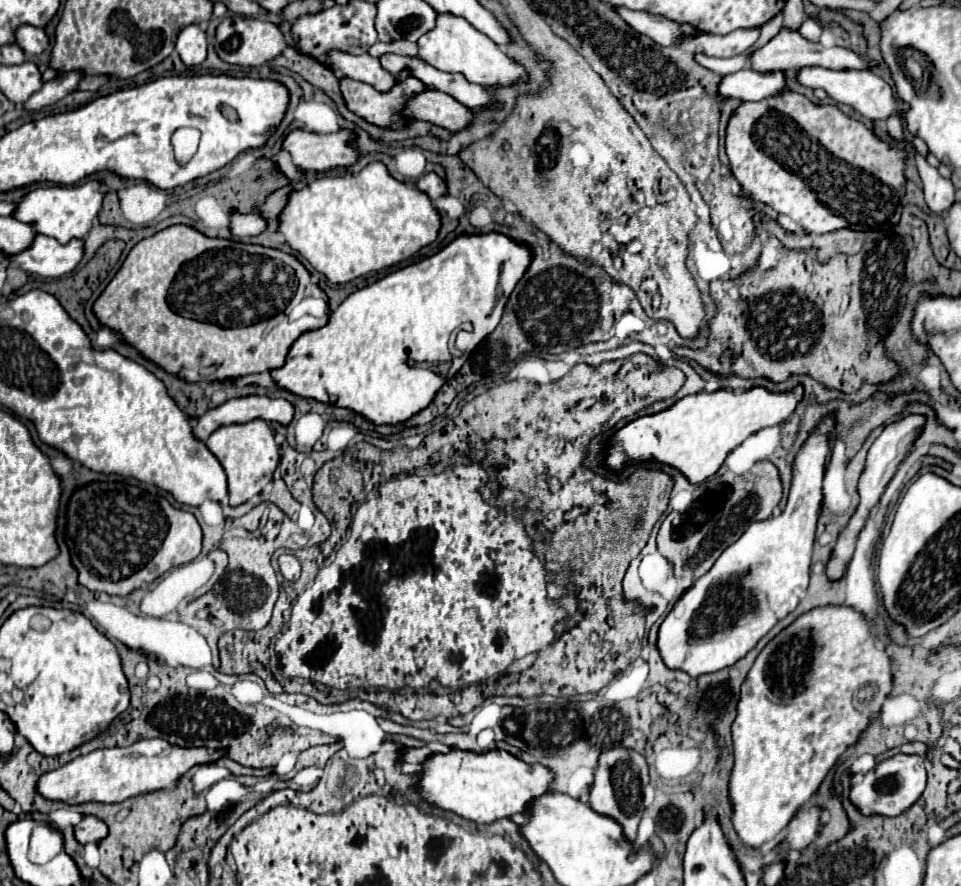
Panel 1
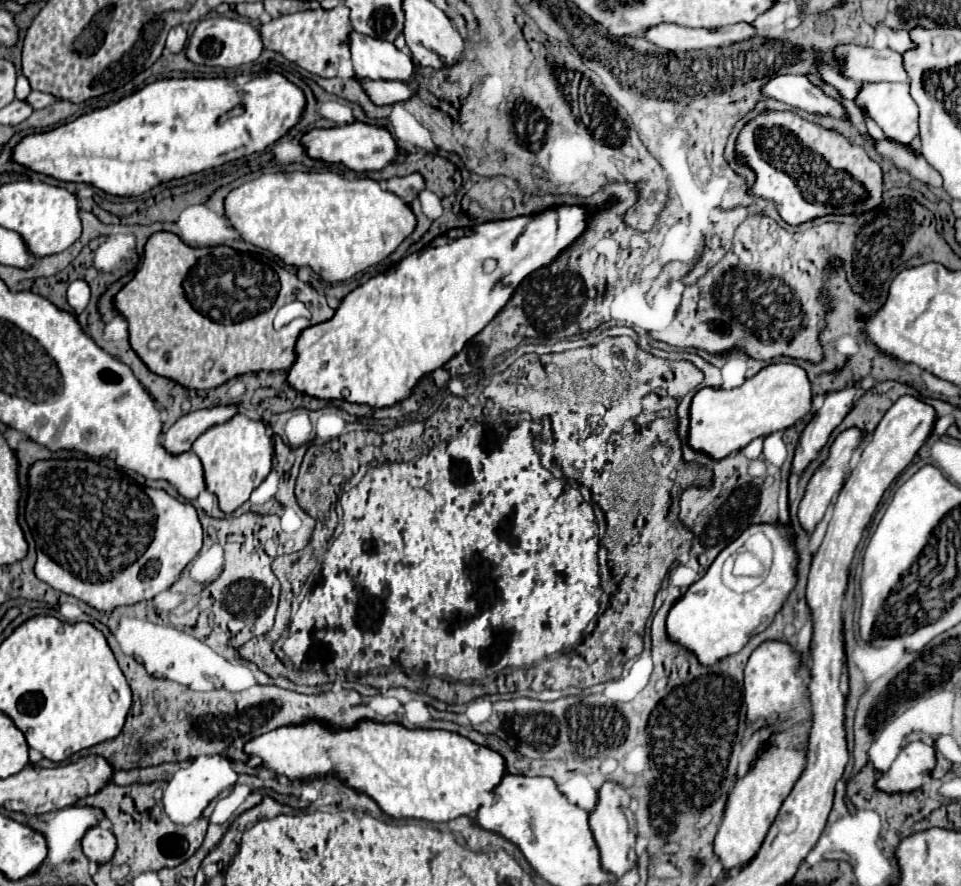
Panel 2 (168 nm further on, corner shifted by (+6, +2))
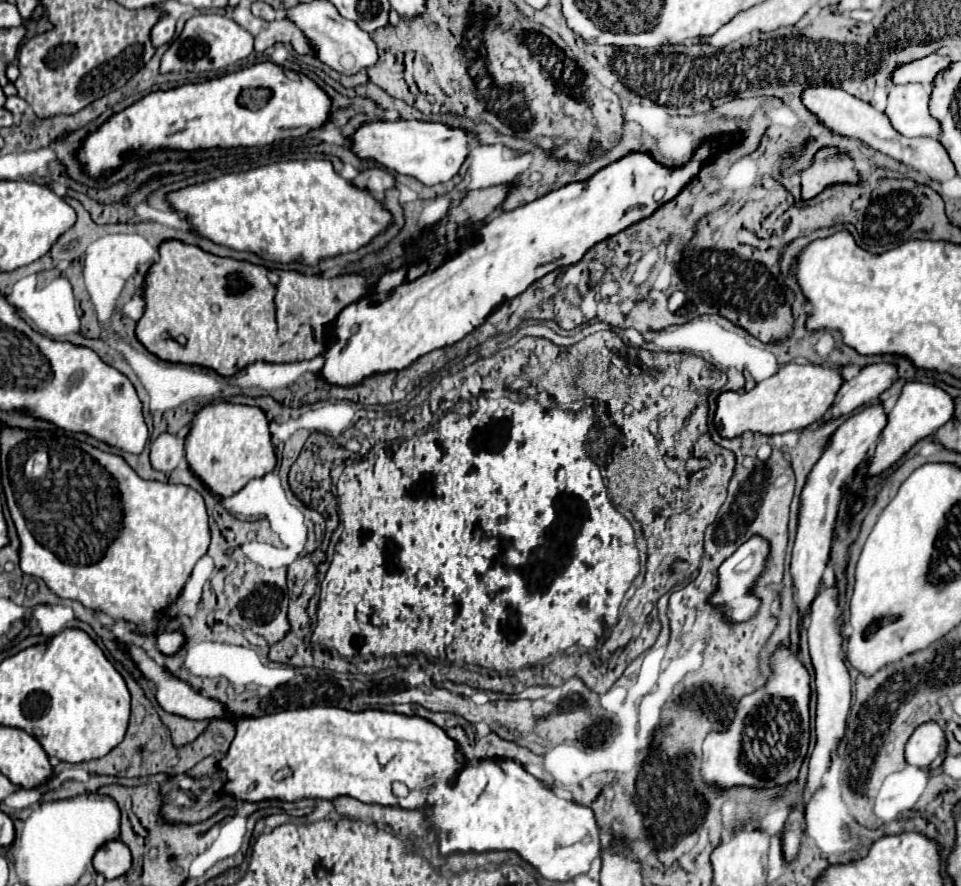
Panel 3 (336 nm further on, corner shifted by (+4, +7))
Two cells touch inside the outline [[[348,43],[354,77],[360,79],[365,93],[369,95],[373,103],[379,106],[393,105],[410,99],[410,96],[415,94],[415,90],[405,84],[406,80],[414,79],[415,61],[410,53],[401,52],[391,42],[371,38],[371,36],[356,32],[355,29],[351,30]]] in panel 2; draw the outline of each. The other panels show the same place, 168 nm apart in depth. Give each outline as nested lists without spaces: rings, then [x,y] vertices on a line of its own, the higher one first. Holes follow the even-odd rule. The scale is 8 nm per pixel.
[[[351,30],[348,36],[352,71],[357,79],[406,82],[414,79],[414,59],[391,42]]]
[[[360,79],[360,82],[372,102],[379,106],[400,103],[415,94],[405,82],[368,79]]]

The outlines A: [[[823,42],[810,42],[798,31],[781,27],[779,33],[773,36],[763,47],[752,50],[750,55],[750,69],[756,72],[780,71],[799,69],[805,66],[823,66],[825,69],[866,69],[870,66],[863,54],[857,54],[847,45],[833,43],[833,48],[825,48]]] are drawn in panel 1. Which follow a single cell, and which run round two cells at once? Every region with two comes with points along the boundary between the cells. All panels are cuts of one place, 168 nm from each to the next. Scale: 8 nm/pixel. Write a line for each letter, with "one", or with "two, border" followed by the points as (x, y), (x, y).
A: one

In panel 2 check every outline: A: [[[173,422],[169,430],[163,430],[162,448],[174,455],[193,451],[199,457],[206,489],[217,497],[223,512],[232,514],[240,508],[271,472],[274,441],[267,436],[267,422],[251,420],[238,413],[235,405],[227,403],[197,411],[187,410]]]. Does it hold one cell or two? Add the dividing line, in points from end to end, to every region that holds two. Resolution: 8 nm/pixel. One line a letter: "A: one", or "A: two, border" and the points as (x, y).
A: two, border (237, 413), (221, 423), (211, 425), (191, 445), (191, 450)

